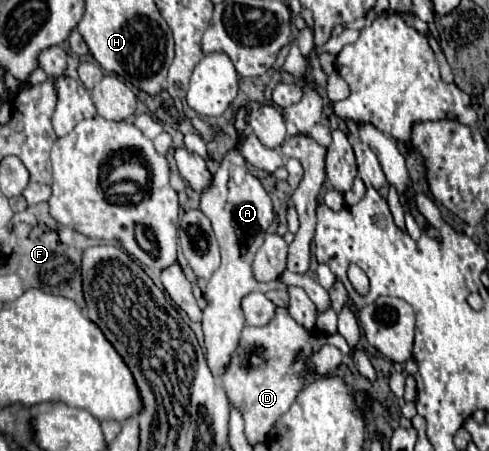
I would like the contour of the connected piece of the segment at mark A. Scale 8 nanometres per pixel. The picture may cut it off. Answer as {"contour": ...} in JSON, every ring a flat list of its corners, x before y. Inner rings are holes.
{"contour":[[232,148,220,162,220,168,214,174,214,184,212,188,208,188,202,194,200,200,200,210,210,218,218,244,220,244,220,254,222,254,222,264,220,268,214,272,214,276,210,278,210,282,206,284,204,290,204,300,206,300,206,308,204,308,204,318,202,318,202,332,204,332,204,344,206,344,206,364,210,368,210,372,218,378,224,374,224,368,228,368,228,360,232,358,232,352,238,348,240,342,240,332,244,328,244,314,240,308,240,300,250,294,250,292,268,292,270,286,268,284,260,284,254,274,252,274,252,260,256,250,260,248,260,244,264,242,264,236,274,220,274,210,272,210,272,200,266,194,266,190,262,188,262,184,248,172,246,168,246,160,244,156]]}

